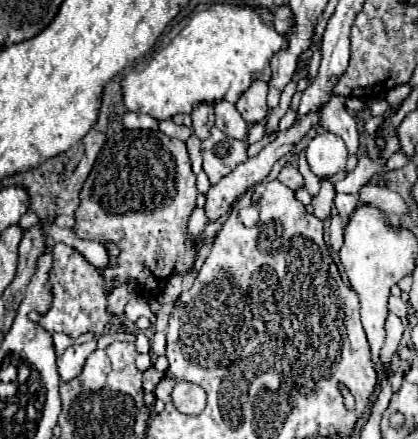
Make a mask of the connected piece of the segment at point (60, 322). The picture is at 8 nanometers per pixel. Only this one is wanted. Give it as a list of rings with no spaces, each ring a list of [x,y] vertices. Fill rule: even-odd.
[[[57,244],[53,248],[53,268],[49,272],[49,292],[53,296],[49,308],[45,314],[31,312],[31,322],[43,326],[49,334],[67,334],[71,338],[79,338],[81,334],[101,334],[113,314],[107,308],[107,288],[105,278],[99,268],[91,266],[87,258],[77,252],[75,248],[69,248],[65,244]]]

